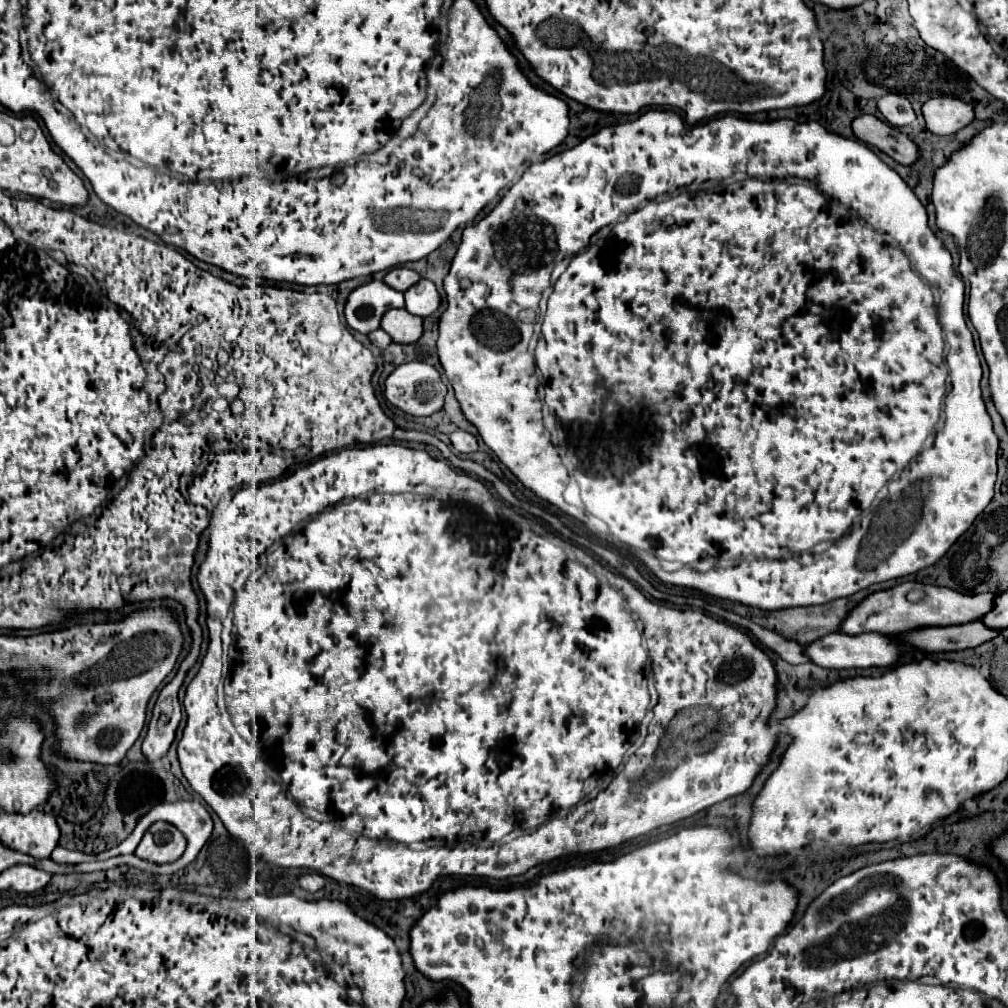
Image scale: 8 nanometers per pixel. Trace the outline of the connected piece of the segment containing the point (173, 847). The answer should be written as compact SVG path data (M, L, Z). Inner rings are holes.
M157 821L143 835L135 855L153 863L169 863L183 855L185 845L187 841L179 829L171 827L165 821Z

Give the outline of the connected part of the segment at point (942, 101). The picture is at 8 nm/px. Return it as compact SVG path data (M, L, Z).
M935 97L923 105L923 117L931 133L953 135L975 119L975 109L955 97Z

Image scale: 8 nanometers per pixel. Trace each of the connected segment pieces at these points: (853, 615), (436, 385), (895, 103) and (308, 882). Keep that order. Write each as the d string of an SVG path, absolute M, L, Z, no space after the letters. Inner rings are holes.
M901 583L893 589L887 591L877 591L873 595L869 595L863 603L859 603L855 607L855 611L849 613L849 617L843 621L841 631L849 633L849 635L859 635L859 633L893 633L893 631L883 631L883 629L855 629L855 627L895 627L895 633L909 633L915 629L923 629L923 627L931 627L931 625L963 625L963 623L971 623L983 617L983 613L989 613L993 607L995 597L999 597L999 593L979 593L979 595L963 595L959 591L951 591L947 587L935 587L935 585L919 585L919 583ZM911 589L923 589L925 591L925 599L919 603L909 603L907 601L907 593Z
M411 361L411 363L403 363L399 365L385 381L385 397L387 401L413 415L413 417L429 417L437 411L443 409L443 403L445 403L445 395L447 395L447 387L445 383L441 381L441 375L435 367L423 363L423 361Z
M887 93L881 99L877 99L877 105L879 105L879 111L883 113L883 117L887 119L887 123L891 127L911 125L917 119L911 101L907 97L903 97L903 95Z
M307 873L307 875L299 877L299 885L305 891L317 891L317 889L323 887L323 877L319 873Z

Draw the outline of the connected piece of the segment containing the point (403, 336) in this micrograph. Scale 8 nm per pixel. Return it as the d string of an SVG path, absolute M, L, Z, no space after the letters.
M391 309L381 321L381 329L389 333L395 343L411 345L423 335L423 319L407 313L405 309Z

